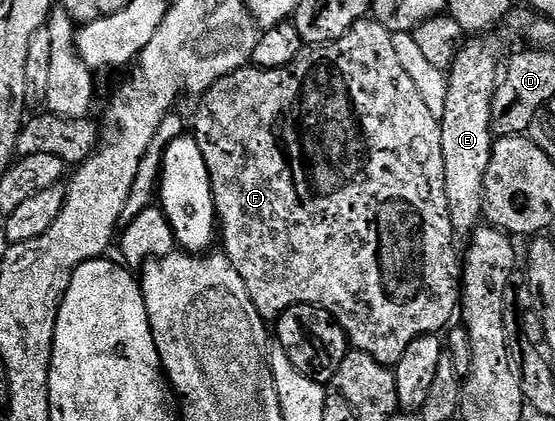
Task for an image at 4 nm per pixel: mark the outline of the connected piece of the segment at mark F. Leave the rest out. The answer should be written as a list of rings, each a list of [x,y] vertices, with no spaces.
[[[365,18],[358,21],[346,35],[338,38],[333,44],[312,46],[301,52],[297,60],[290,62],[290,66],[282,66],[274,70],[266,70],[265,68],[257,68],[255,66],[239,68],[234,74],[230,74],[218,82],[214,82],[214,86],[204,93],[199,104],[200,109],[196,112],[194,135],[198,142],[198,150],[202,150],[202,158],[206,158],[206,170],[210,174],[210,186],[212,187],[212,197],[214,198],[218,224],[222,229],[222,240],[224,236],[222,251],[225,256],[230,258],[234,270],[238,270],[238,275],[242,277],[242,282],[246,282],[246,290],[250,294],[250,302],[254,302],[258,314],[264,317],[265,321],[275,321],[281,312],[284,312],[295,304],[313,304],[322,310],[326,310],[340,323],[342,330],[348,336],[349,345],[355,351],[370,354],[370,358],[374,358],[378,362],[389,366],[395,366],[400,361],[402,354],[406,354],[410,342],[414,342],[423,336],[443,333],[453,323],[452,315],[454,317],[457,315],[460,306],[462,256],[459,251],[456,253],[458,237],[450,226],[450,206],[446,206],[446,170],[442,162],[442,130],[440,129],[440,121],[434,118],[434,114],[430,114],[430,109],[426,107],[426,101],[418,95],[418,90],[414,87],[413,80],[406,75],[406,69],[401,66],[398,57],[396,57],[392,33],[387,28],[380,25],[375,18]]]

